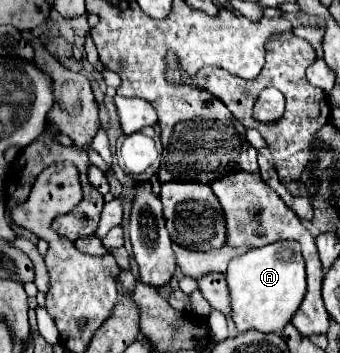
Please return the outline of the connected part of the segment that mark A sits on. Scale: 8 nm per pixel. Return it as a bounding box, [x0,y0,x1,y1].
[225,241,307,333]

